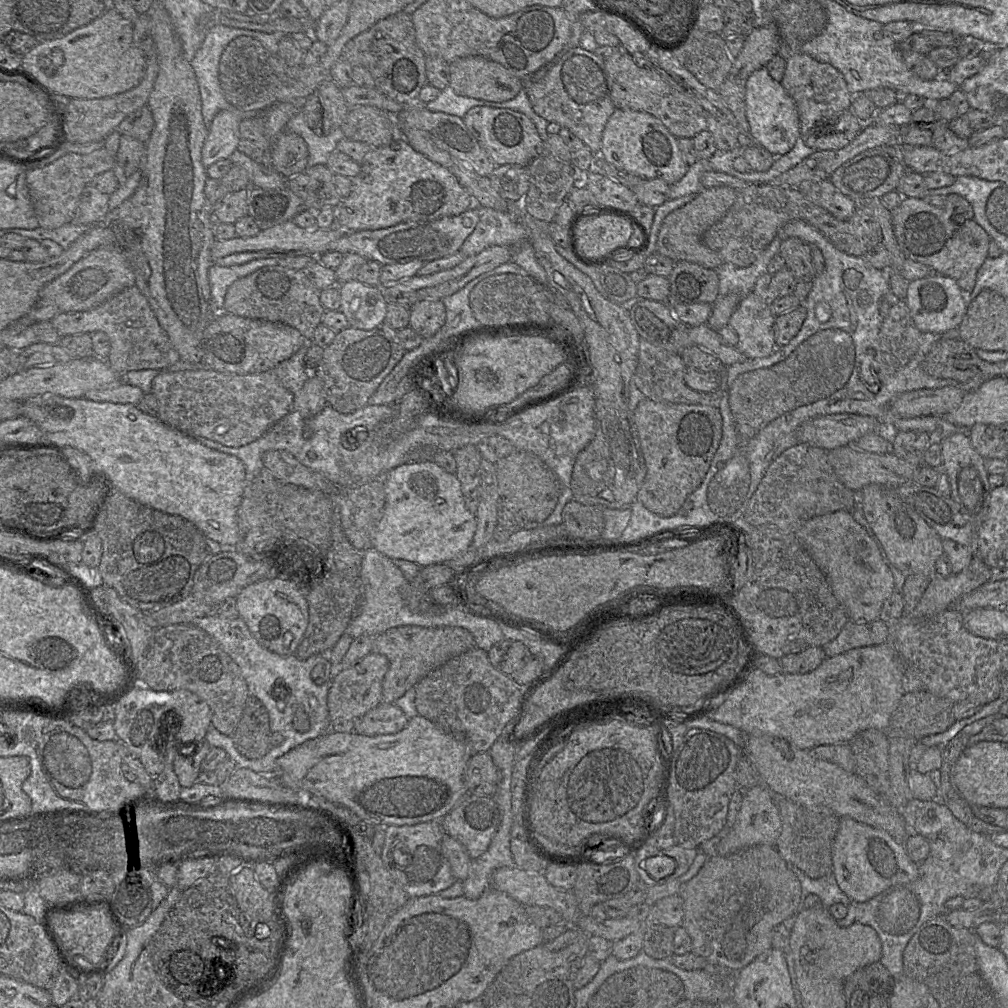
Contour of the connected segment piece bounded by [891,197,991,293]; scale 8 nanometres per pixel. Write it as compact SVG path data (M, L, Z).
M903 197L901 203L891 210L891 215L894 234L906 258L929 266L937 274L953 278L964 293L972 292L977 272L988 257L991 240L973 218L956 223L943 207L909 197Z

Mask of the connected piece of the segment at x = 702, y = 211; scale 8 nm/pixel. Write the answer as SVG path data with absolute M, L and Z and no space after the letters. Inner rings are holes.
M727 186L701 190L692 201L664 218L658 234L656 252L669 257L674 262L688 261L715 270L723 261L716 252L703 244L702 236L727 213L736 196L737 190Z

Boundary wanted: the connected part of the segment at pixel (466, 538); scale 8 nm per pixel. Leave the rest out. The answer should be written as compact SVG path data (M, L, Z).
M417 461L397 466L382 479L386 503L384 514L371 540L371 547L391 560L402 559L425 567L450 561L471 545L477 528L476 515L467 509L455 474L446 472L433 461Z

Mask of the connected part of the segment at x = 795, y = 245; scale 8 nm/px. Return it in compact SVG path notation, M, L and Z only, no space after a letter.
M796 237L781 242L779 255L784 259L796 280L813 281L817 275L812 264L811 250L808 243Z

